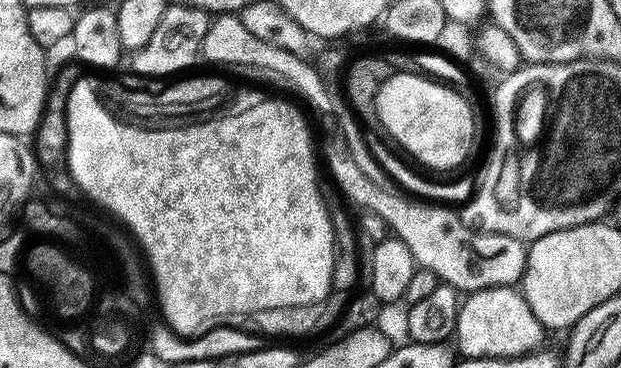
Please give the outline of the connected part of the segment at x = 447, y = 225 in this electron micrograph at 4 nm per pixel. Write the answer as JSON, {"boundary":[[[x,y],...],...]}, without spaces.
{"boundary":[[[348,130],[345,134],[332,134],[325,144],[324,150],[328,153],[328,166],[332,169],[332,178],[357,202],[365,211],[377,214],[385,221],[387,229],[397,238],[401,238],[410,248],[417,267],[429,270],[436,274],[441,283],[455,287],[458,292],[475,292],[477,290],[489,290],[492,286],[515,287],[523,279],[524,268],[528,265],[528,251],[525,243],[505,234],[485,234],[479,230],[473,230],[465,226],[459,213],[455,209],[444,204],[433,204],[428,200],[416,200],[411,202],[404,194],[391,190],[383,182],[384,170],[375,158],[365,142],[365,135],[356,130]]]}

